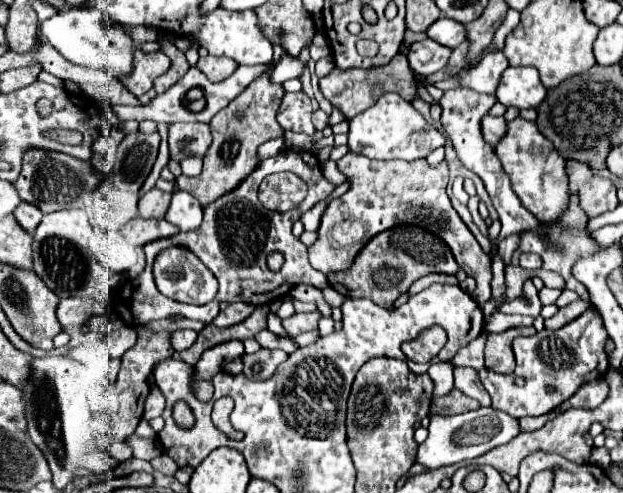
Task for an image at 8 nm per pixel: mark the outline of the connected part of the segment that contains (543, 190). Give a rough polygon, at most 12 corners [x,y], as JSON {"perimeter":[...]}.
{"perimeter":[[508,123],[496,145],[520,203],[542,223],[568,207],[566,159],[536,123]]}

